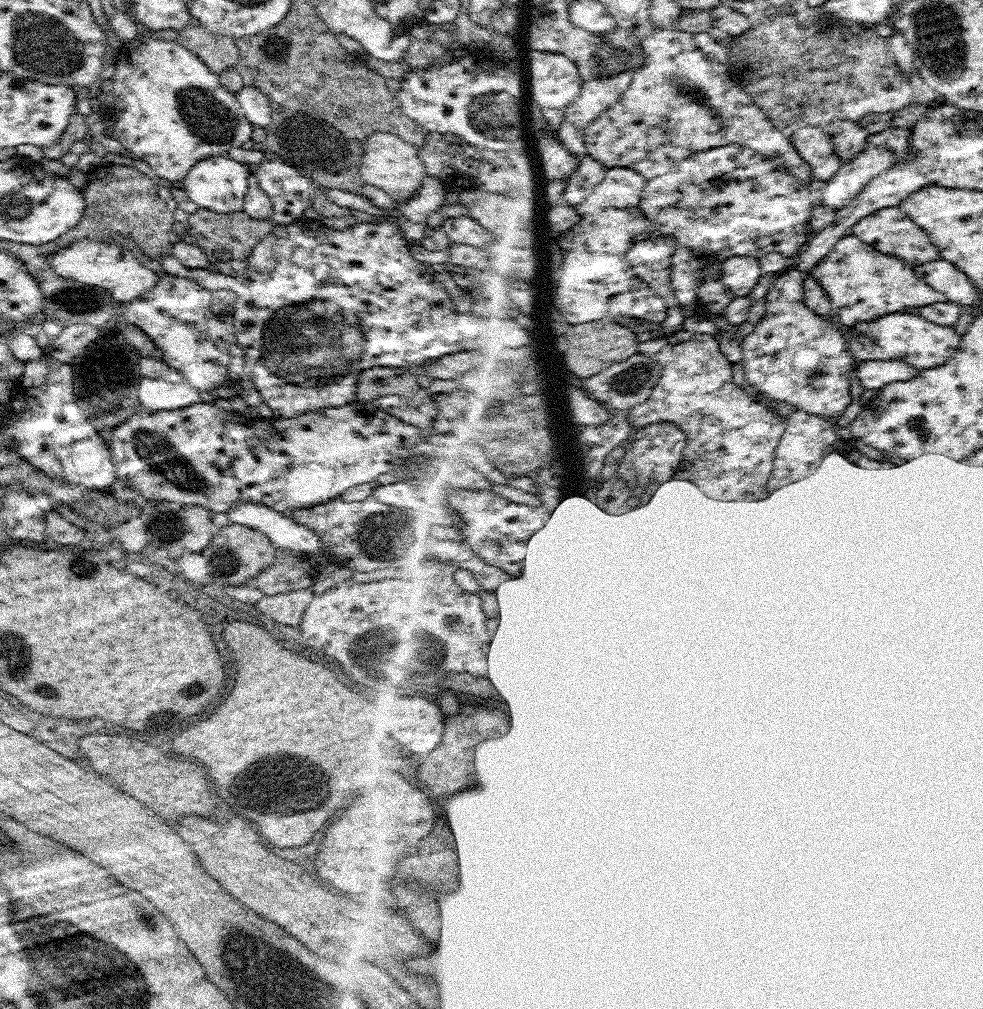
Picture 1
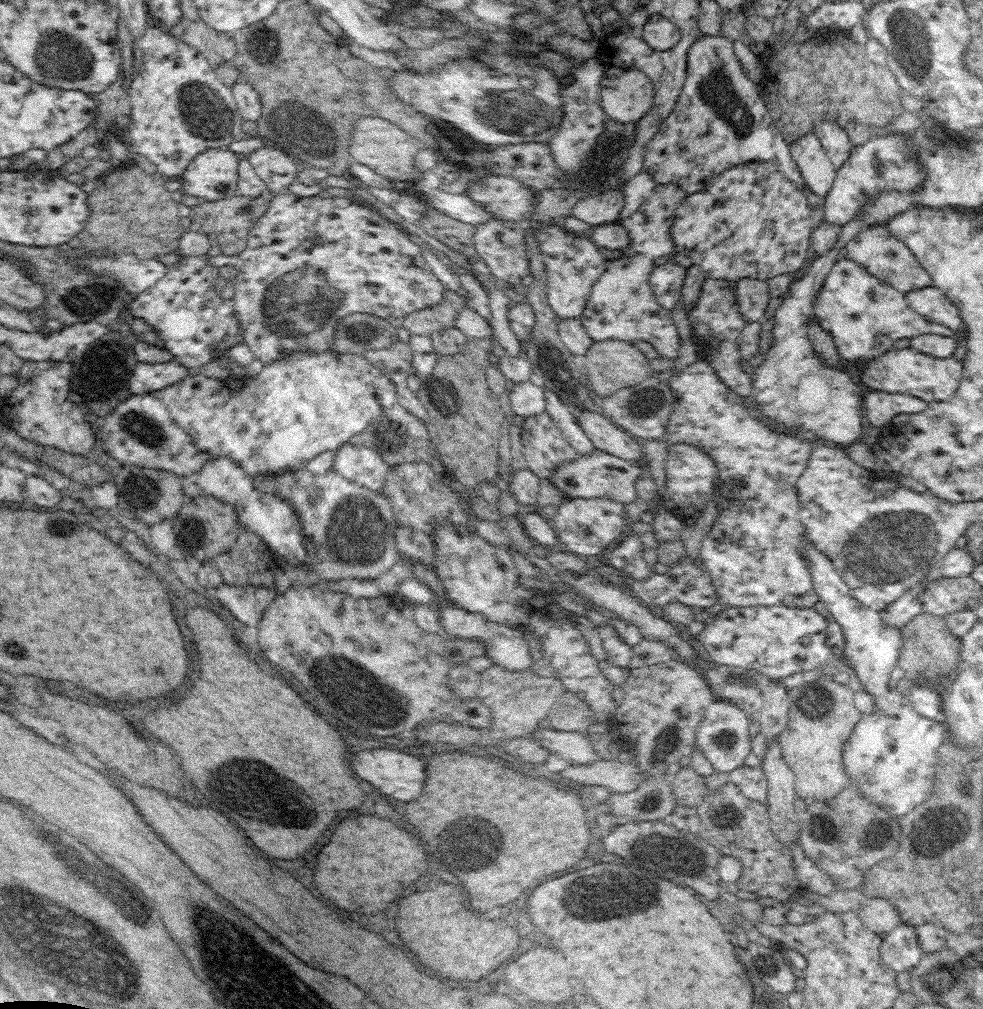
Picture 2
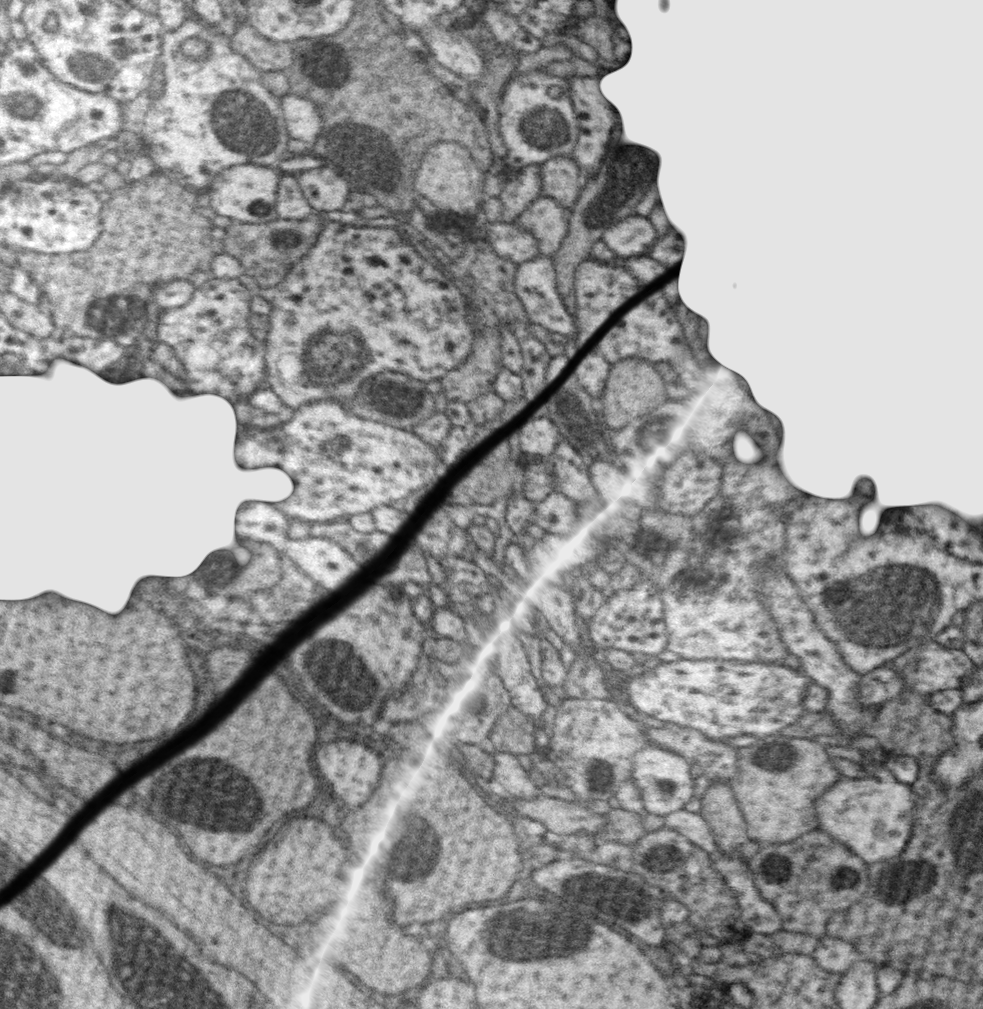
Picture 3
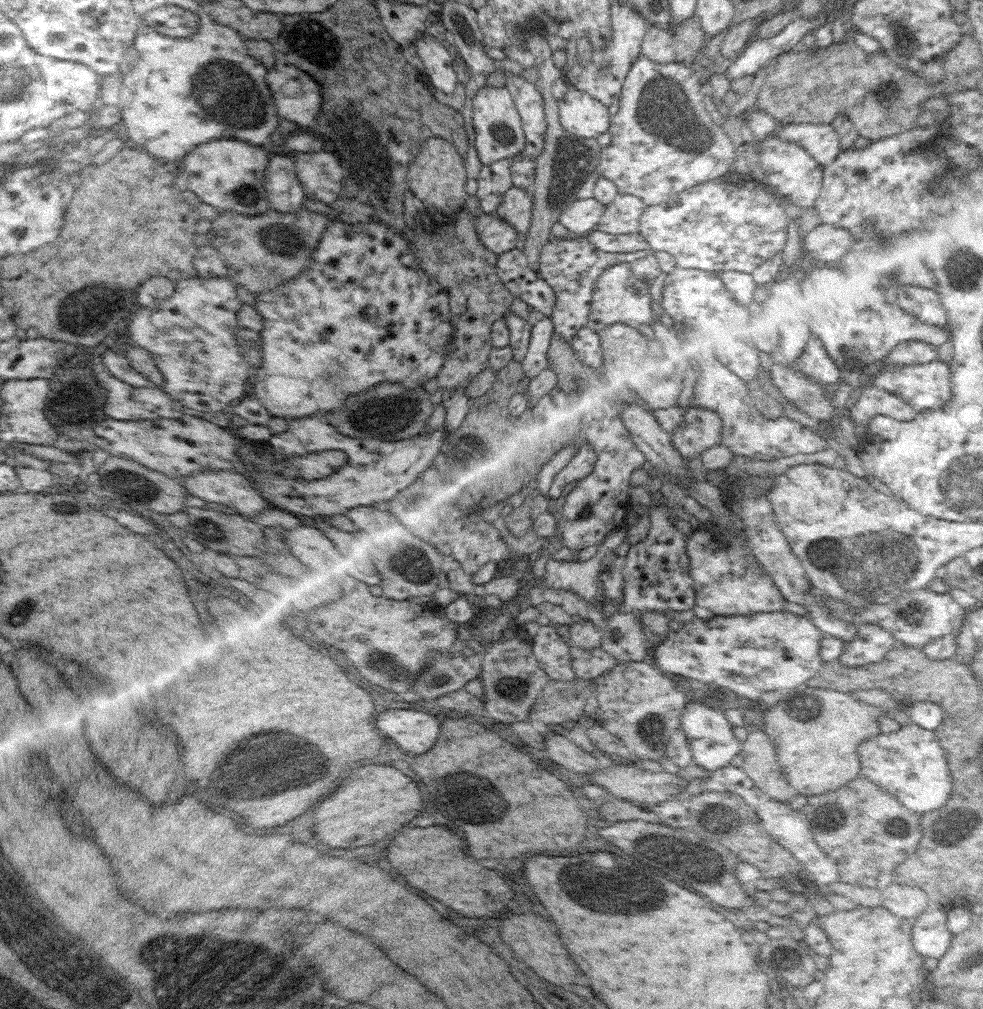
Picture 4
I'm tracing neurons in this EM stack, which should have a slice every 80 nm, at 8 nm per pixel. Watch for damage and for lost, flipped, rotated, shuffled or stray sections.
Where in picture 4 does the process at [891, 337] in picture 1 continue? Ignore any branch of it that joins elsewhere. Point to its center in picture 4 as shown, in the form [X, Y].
[930, 388]

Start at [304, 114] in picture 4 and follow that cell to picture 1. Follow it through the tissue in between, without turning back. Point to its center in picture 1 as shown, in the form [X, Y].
[254, 103]

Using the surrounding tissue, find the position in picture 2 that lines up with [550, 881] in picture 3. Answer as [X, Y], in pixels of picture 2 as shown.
[625, 844]

